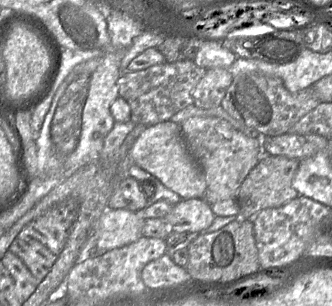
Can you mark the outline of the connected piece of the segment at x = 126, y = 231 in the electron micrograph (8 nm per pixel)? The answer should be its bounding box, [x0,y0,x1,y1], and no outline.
[95,209,146,254]

